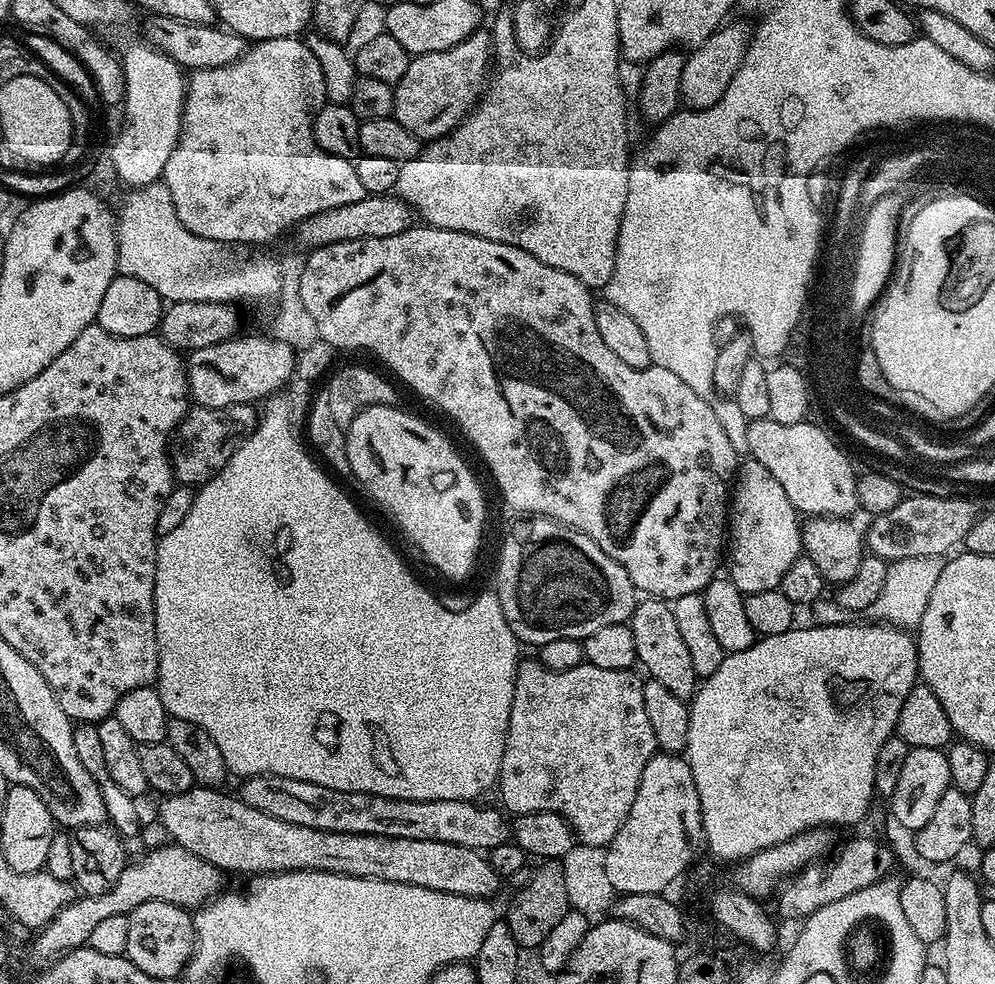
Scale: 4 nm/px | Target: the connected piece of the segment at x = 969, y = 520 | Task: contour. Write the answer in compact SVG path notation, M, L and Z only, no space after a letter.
M908 494L894 506L894 510L886 510L886 514L872 516L868 532L866 528L866 548L873 556L880 556L889 562L902 558L926 558L927 556L947 557L953 550L964 543L970 526L976 521L978 507L972 500L963 500L963 495L935 496L927 494Z

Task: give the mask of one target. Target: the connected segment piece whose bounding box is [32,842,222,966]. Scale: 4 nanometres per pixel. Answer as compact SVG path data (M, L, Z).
M168 842L159 848L145 851L141 860L125 863L118 882L110 890L93 896L81 895L60 910L49 924L35 933L36 941L32 944L32 960L39 966L47 966L65 952L82 948L87 945L90 933L100 925L105 918L114 914L127 916L142 902L157 900L178 904L181 908L195 910L201 904L208 903L213 896L219 896L222 891L220 869L210 862L190 854L190 850L180 845Z

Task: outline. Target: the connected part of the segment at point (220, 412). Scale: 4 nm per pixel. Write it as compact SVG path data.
M252 404L222 406L221 408L189 407L186 415L170 437L170 459L173 477L181 485L199 486L211 480L241 444L248 439L258 423L258 412Z

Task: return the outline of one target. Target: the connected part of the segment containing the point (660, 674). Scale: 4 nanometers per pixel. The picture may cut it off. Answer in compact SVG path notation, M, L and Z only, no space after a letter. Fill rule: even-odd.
M655 598L641 599L632 612L630 627L634 634L637 661L641 665L644 663L647 675L662 682L662 686L666 686L666 690L670 690L670 694L675 697L682 698L685 702L691 701L696 694L698 677L690 653L686 650L686 641L678 631L678 622L674 619L671 603Z

